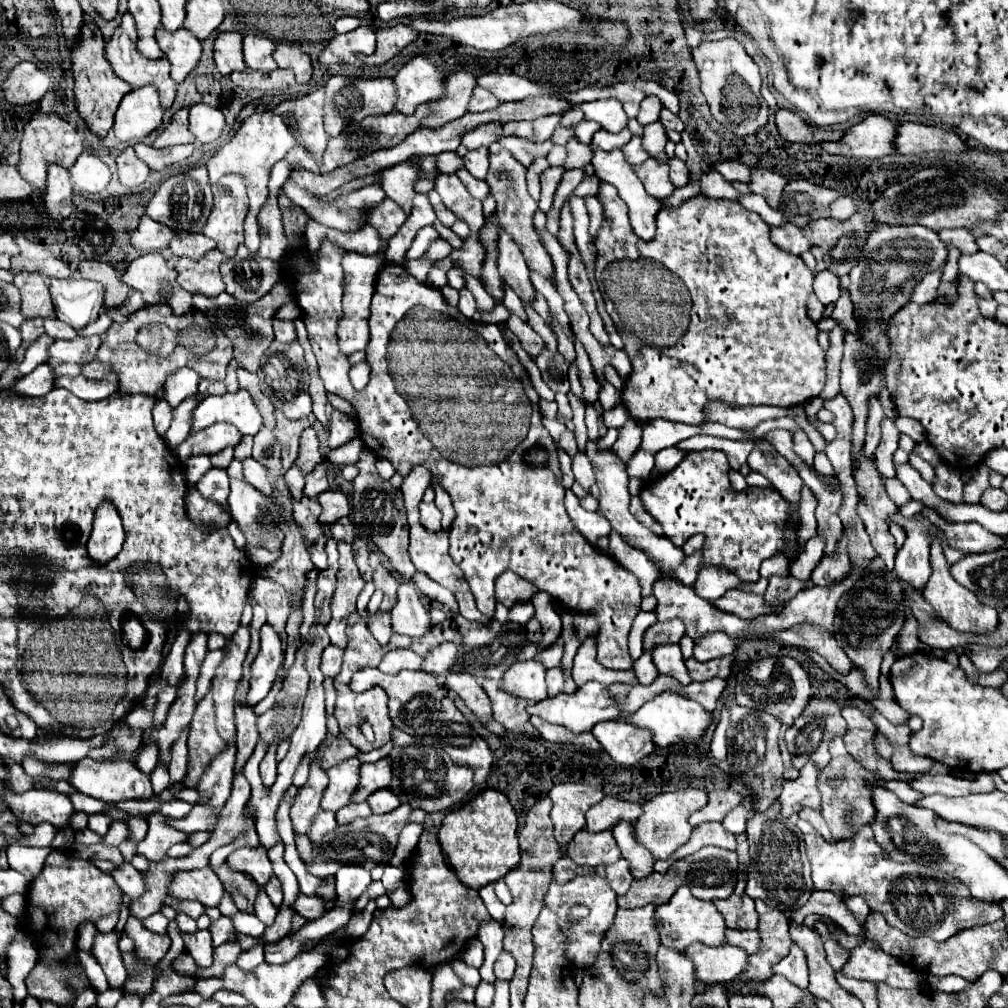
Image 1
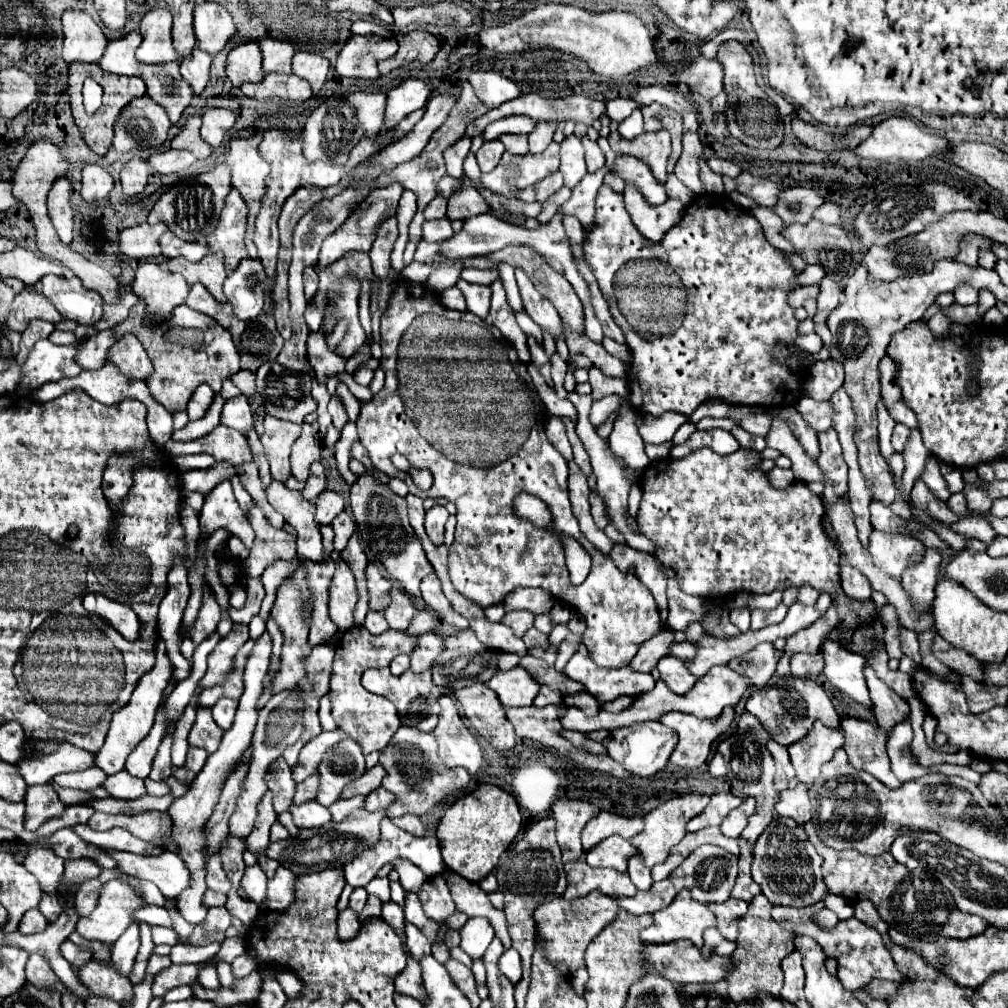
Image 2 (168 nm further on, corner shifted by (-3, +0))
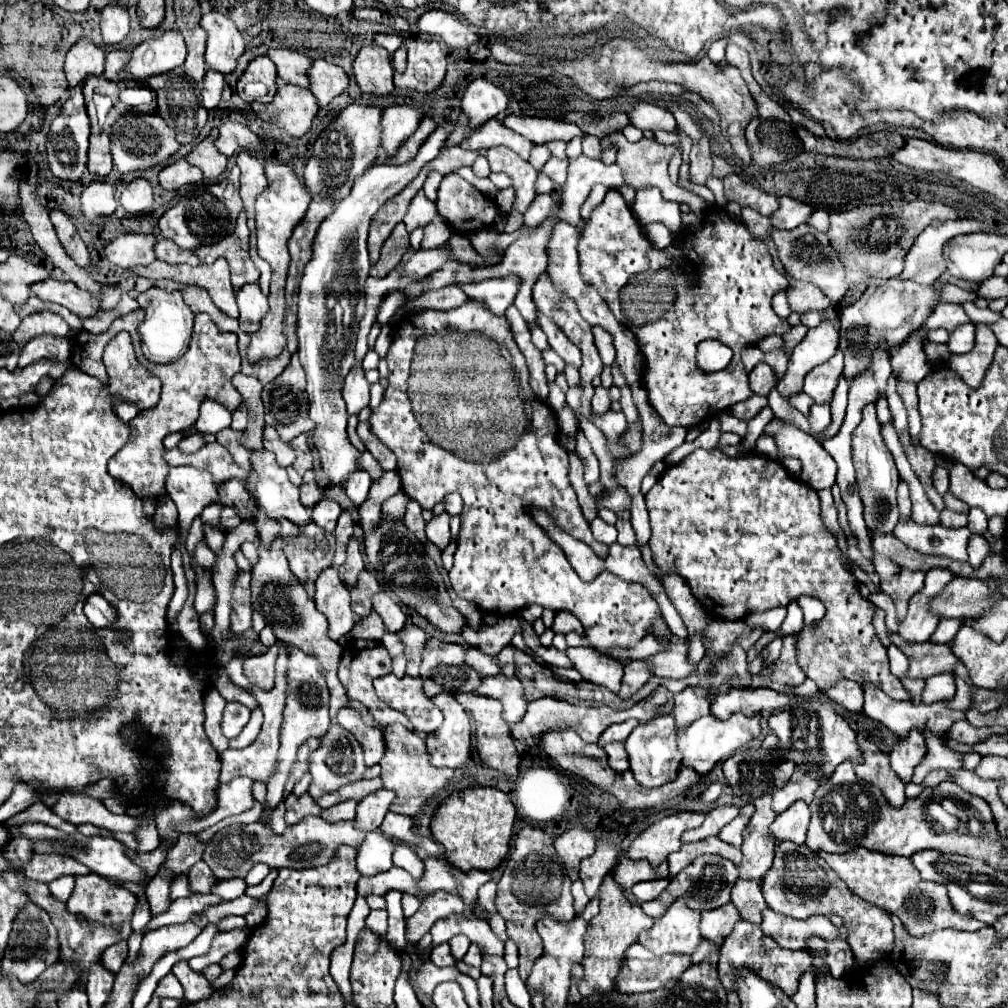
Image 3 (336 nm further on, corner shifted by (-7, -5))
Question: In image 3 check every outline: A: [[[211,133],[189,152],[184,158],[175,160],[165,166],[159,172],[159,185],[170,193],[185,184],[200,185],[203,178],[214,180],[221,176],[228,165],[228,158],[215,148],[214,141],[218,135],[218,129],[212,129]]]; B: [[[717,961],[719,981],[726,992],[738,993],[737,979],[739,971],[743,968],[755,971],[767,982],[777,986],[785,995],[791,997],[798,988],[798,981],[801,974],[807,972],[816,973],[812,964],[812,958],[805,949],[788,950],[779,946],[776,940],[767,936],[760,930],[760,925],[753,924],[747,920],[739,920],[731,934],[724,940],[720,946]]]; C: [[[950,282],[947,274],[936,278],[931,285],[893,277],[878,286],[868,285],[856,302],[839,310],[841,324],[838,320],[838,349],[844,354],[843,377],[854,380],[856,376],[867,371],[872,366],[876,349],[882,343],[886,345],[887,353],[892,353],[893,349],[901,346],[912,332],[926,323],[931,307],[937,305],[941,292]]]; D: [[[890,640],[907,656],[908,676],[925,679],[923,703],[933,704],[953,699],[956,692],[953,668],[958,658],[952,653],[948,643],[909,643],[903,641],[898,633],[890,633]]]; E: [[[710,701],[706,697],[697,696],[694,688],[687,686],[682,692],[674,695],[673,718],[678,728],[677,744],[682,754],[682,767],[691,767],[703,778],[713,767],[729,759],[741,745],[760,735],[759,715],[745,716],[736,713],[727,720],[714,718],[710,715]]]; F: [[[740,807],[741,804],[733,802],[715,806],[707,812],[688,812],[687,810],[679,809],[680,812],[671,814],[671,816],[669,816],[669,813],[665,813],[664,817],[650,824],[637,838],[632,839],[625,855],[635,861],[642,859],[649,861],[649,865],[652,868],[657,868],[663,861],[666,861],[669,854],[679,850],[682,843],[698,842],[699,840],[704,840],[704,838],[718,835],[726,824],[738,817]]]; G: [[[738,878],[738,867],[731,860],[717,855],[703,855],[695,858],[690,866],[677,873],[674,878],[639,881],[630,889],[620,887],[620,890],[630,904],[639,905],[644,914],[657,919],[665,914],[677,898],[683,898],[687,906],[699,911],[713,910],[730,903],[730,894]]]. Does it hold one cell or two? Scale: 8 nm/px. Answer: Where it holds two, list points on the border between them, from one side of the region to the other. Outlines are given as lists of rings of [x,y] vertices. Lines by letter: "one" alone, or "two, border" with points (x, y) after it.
A: two, border (186, 157), (195, 166), (204, 177)
B: one
C: one
D: two, border (952, 673), (939, 673), (925, 679)
E: two, border (709, 715), (699, 717), (678, 729)
F: two, border (705, 812), (703, 821), (697, 827), (687, 829), (681, 835), (681, 843)
G: two, border (670, 879), (659, 895), (649, 900), (640, 901), (632, 894), (630, 889)

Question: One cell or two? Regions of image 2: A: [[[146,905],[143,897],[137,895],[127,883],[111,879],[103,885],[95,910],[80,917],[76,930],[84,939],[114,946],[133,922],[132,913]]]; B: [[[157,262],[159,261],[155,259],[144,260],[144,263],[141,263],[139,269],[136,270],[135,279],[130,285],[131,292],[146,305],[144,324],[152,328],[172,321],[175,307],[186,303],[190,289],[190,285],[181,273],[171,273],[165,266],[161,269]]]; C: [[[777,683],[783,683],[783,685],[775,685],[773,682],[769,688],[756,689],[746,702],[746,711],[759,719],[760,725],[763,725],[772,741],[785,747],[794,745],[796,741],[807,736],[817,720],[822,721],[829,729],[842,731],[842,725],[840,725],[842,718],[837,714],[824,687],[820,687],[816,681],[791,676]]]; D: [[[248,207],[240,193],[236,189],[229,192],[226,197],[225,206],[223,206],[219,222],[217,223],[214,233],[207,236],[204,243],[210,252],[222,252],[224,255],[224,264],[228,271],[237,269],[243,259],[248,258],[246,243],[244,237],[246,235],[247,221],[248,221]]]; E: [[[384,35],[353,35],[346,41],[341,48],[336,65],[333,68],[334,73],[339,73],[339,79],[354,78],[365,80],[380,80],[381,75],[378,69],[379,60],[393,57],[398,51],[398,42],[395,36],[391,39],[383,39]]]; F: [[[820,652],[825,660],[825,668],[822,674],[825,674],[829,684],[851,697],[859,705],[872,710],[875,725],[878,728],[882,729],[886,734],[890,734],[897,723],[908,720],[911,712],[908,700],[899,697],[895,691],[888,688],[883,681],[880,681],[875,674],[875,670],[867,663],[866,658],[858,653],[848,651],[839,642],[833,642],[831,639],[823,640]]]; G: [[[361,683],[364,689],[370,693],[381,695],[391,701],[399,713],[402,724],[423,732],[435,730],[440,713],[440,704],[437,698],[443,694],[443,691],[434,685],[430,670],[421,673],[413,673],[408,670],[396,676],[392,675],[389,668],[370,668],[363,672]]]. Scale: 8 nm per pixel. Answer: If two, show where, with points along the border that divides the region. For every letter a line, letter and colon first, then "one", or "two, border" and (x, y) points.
A: one
B: one
C: one
D: one
E: one
F: two, border (866, 662), (863, 667), (863, 674), (871, 699), (872, 710)
G: one

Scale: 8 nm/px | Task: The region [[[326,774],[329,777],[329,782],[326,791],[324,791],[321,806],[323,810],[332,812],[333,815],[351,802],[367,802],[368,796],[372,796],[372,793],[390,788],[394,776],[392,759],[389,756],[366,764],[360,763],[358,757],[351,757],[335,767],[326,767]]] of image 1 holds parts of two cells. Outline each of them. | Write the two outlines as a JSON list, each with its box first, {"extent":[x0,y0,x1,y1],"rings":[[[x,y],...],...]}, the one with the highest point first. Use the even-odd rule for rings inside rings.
[{"extent":[352,756,393,802],"rings":[[[389,756],[376,762],[362,764],[359,788],[353,793],[352,802],[367,802],[368,796],[372,796],[372,793],[390,788],[393,776],[393,764]]]},{"extent":[322,757,361,815],"rings":[[[351,757],[335,767],[326,767],[329,782],[322,797],[323,810],[334,815],[352,802],[352,795],[359,788],[361,765],[358,757]]]}]

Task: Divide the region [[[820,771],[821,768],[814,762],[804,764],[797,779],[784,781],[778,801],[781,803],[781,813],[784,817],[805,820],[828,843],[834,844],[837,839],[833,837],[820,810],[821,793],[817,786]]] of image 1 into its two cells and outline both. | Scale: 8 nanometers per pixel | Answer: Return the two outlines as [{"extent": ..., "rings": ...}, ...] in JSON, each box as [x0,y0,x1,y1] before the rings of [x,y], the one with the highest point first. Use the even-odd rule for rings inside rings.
[{"extent":[778,762,821,817],"rings":[[[809,762],[801,767],[797,779],[784,781],[778,796],[784,817],[796,817],[803,808],[821,808],[821,793],[817,786],[820,771],[814,762]]]},{"extent":[796,808,837,844],"rings":[[[803,808],[801,812],[796,814],[796,819],[805,820],[810,823],[817,833],[824,838],[828,843],[834,844],[837,839],[833,837],[828,824],[826,823],[825,817],[822,816],[820,809]]]}]

